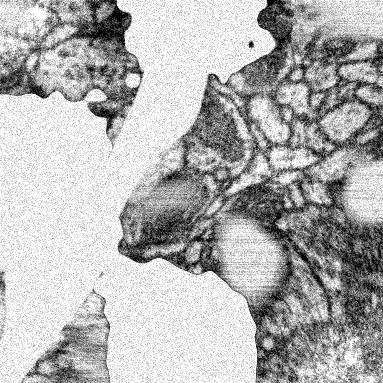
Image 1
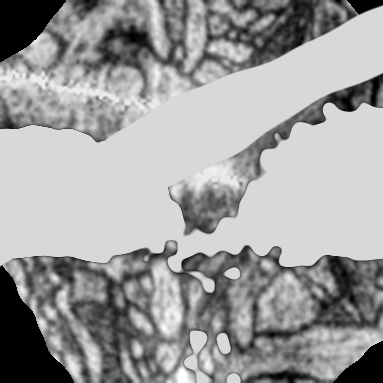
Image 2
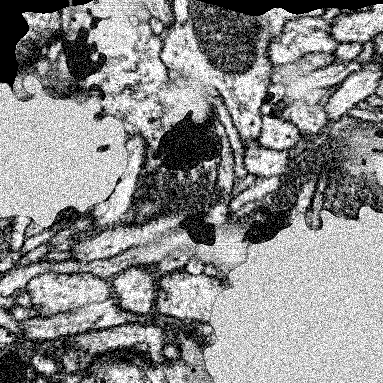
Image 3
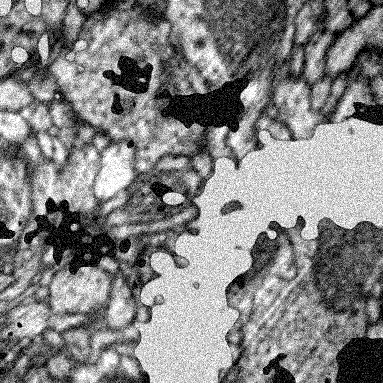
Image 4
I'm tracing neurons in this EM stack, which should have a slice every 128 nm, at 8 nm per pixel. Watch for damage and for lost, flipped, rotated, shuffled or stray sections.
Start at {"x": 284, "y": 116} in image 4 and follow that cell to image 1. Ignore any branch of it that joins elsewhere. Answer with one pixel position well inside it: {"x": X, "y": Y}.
{"x": 297, "y": 95}

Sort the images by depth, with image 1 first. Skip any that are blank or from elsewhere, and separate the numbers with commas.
1, 4, 3, 2

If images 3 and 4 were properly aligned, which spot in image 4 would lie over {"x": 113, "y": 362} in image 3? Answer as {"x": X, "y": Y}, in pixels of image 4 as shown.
{"x": 116, "y": 380}

